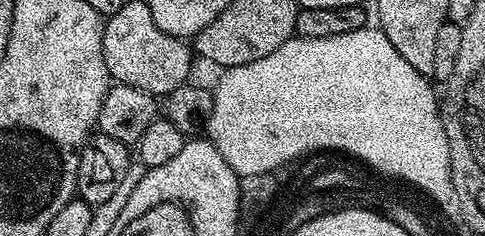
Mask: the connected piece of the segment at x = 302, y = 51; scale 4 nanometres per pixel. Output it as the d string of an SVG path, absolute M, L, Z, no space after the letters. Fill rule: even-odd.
M366 25L354 33L342 33L338 37L318 37L317 39L301 39L293 37L287 39L281 47L274 49L270 57L262 57L262 61L250 61L250 65L238 65L237 67L227 68L224 75L214 86L214 109L210 113L210 121L206 128L206 137L226 157L226 165L234 169L234 173L239 175L242 171L261 171L264 168L272 167L280 160L288 159L289 156L296 155L307 148L316 148L321 145L330 145L331 147L343 147L348 155L353 151L358 155L367 156L372 163L380 167L388 167L388 171L396 171L396 175L408 175L408 179L416 179L416 183L424 183L436 199L452 199L454 185L452 184L452 174L450 173L450 145L446 141L446 129L440 120L440 103L438 95L432 92L429 80L414 65L408 64L390 45L390 41L384 36L384 32L375 26Z

